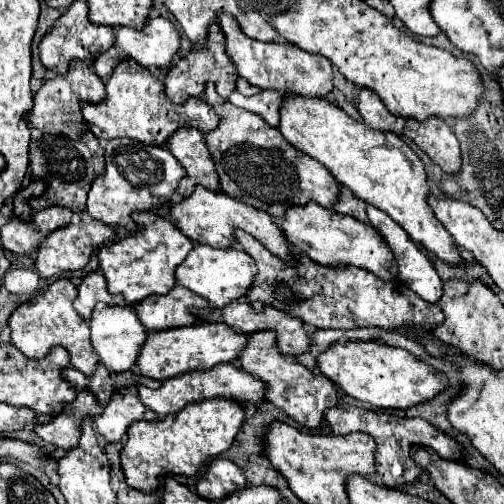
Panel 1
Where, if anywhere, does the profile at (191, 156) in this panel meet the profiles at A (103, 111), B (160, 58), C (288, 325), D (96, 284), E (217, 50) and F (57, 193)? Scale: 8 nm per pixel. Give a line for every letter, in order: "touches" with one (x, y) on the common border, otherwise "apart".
A: touches (182, 126)
B: apart
C: apart
D: apart
E: apart
F: apart

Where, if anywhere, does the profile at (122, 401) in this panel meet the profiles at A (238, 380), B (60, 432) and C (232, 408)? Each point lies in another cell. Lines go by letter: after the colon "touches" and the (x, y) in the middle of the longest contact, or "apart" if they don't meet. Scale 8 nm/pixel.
A: touches (144, 404)
B: touches (100, 412)
C: touches (137, 421)

